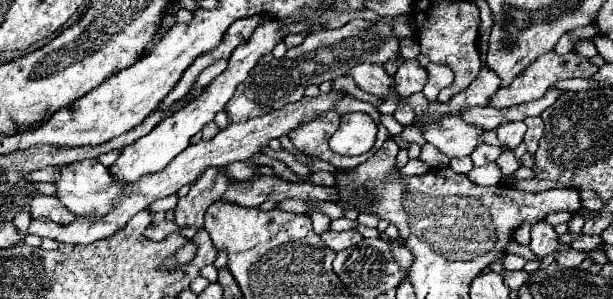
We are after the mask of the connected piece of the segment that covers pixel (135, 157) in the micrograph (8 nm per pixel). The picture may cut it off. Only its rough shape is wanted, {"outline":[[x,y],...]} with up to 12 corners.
{"outline":[[259,25],[199,99],[119,153],[109,167],[133,183],[165,169],[225,109],[259,57],[281,41]]}

